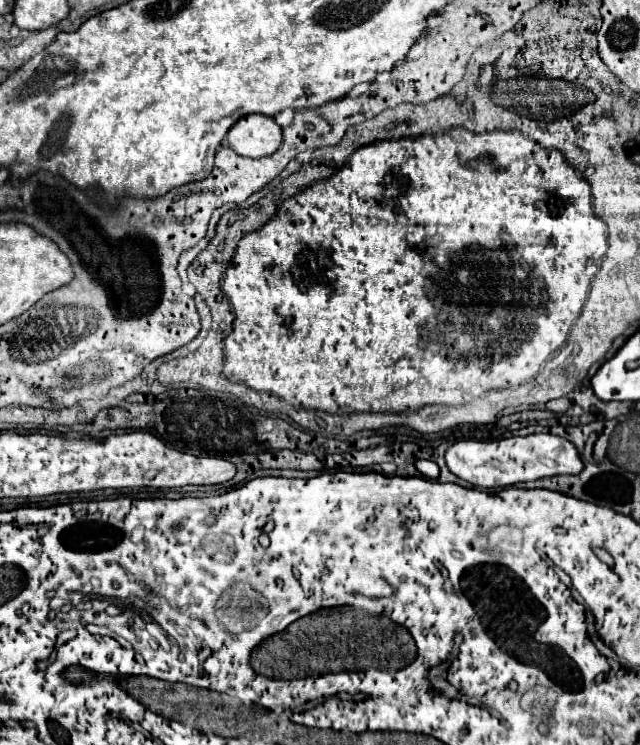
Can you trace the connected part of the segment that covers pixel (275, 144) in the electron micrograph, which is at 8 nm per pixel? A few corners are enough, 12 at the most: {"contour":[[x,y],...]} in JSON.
{"contour":[[241,117],[227,133],[243,157],[273,155],[283,131],[273,117]]}

